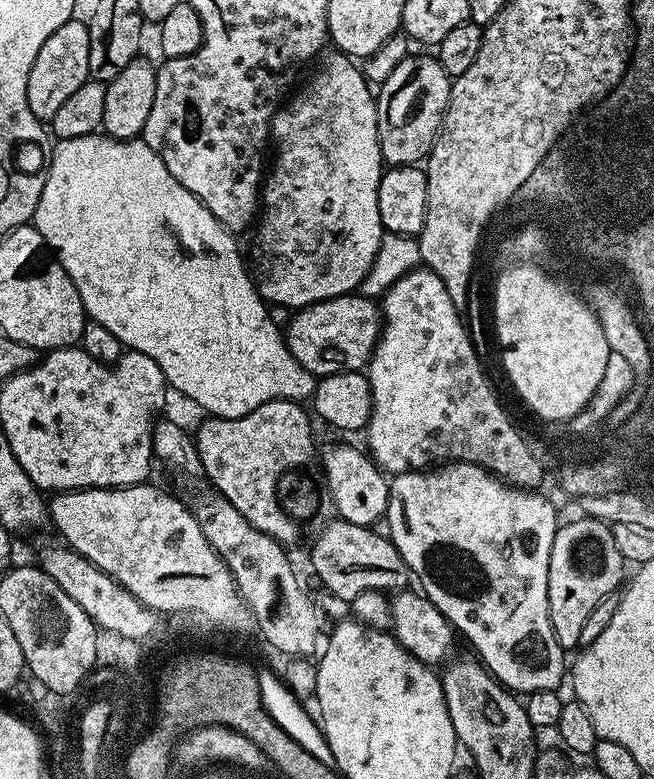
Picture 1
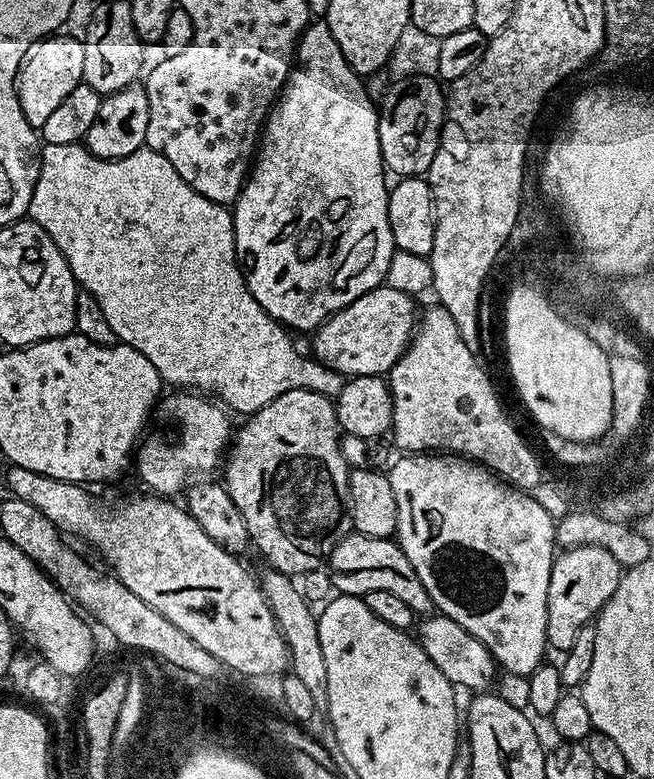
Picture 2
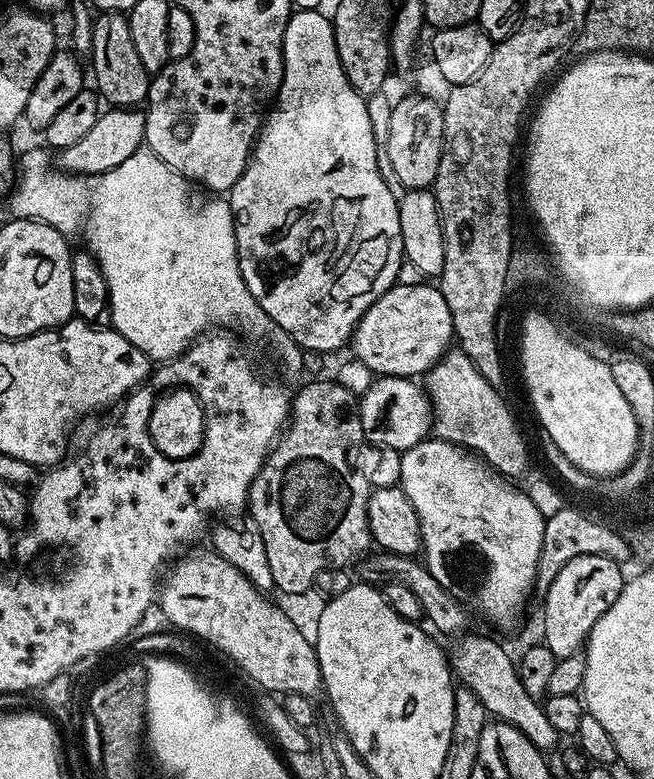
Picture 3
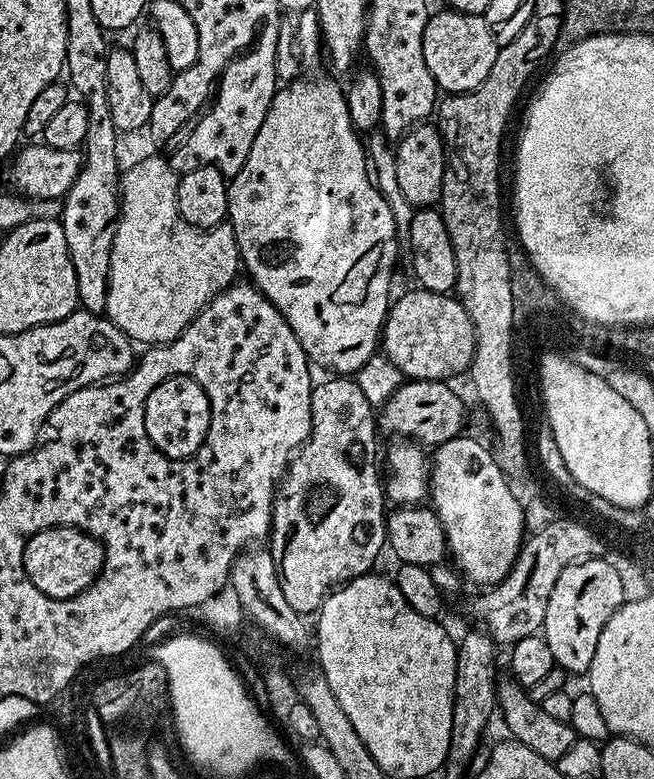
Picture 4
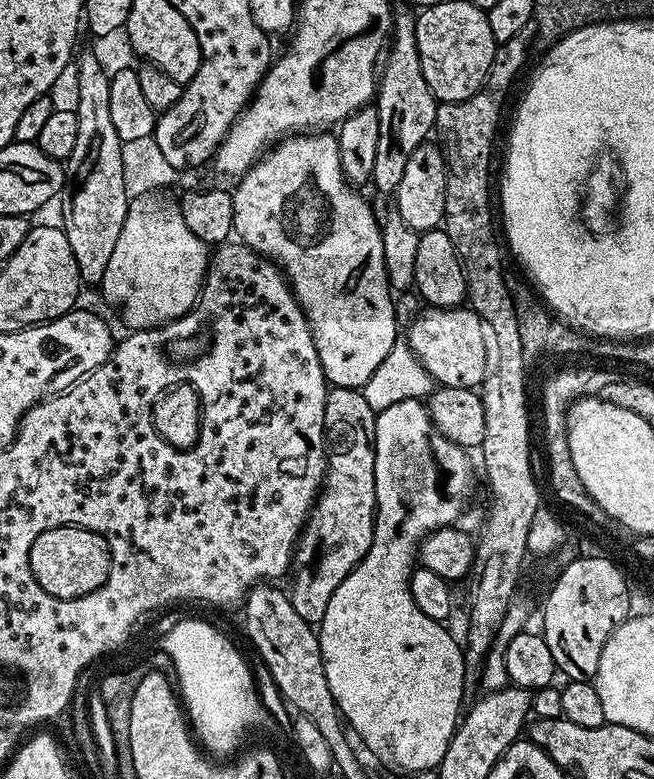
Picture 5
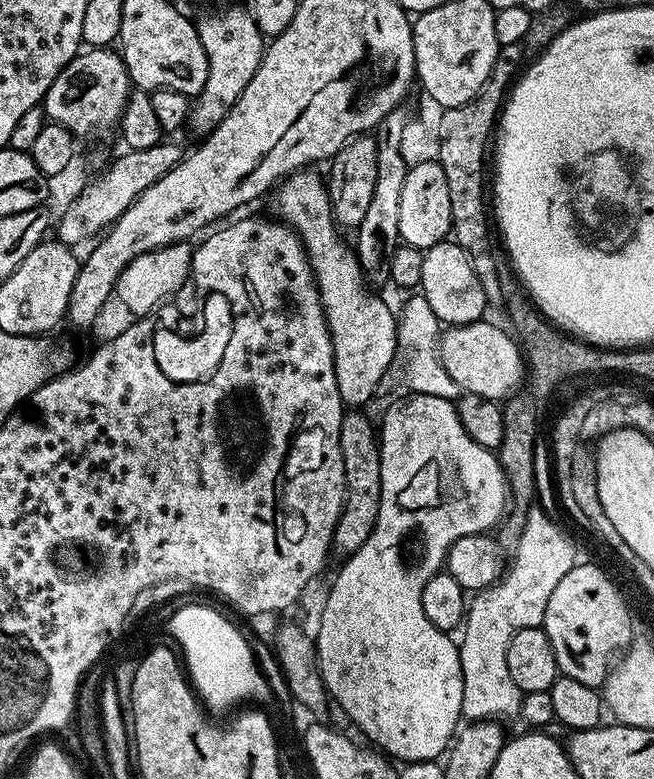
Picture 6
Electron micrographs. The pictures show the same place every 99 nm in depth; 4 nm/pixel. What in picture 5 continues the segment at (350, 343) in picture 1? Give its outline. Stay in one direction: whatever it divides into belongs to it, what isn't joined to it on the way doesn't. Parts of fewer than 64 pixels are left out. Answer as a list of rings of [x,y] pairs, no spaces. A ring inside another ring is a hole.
[[[428,306],[423,310],[425,312],[409,326],[408,336],[406,336],[406,343],[414,350],[414,354],[422,362],[422,366],[432,375],[433,381],[437,385],[446,388],[479,389],[490,372],[490,360],[488,364],[490,340],[486,335],[484,321],[481,320],[479,314],[473,312],[471,307],[468,306],[458,308],[434,308]]]

